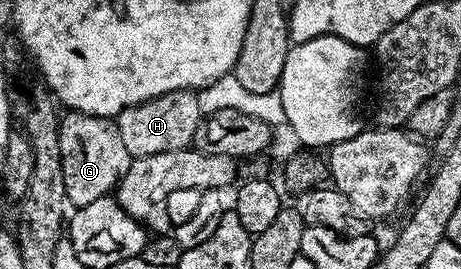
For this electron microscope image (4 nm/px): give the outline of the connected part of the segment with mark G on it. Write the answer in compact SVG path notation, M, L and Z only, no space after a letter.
M69 110L60 115L60 126L55 130L55 150L62 160L66 203L76 208L112 195L123 180L130 164L130 156L113 118L100 118Z

